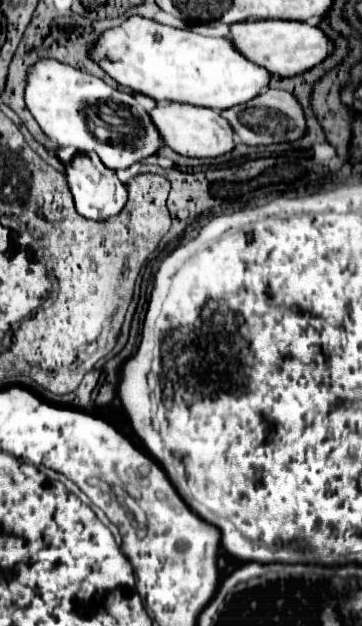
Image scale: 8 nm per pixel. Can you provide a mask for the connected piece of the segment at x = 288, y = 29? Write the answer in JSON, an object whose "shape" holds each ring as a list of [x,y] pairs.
{"shape":[[[242,21],[230,25],[230,41],[238,53],[264,67],[270,75],[294,77],[318,65],[332,51],[332,41],[318,29],[300,21]]]}

